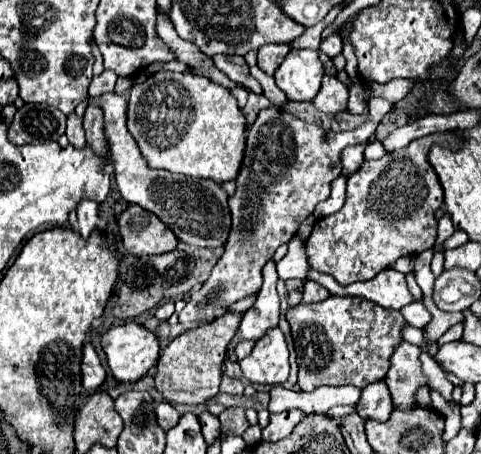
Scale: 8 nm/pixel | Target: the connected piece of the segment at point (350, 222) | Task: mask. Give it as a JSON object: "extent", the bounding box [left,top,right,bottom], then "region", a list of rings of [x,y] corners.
{"extent":[305,130,465,286],"region":[[[453,130],[429,134],[379,160],[367,160],[353,172],[347,178],[345,206],[337,214],[317,220],[305,242],[311,268],[331,274],[339,284],[347,286],[351,282],[371,280],[401,256],[413,256],[433,248],[437,240],[435,210],[443,206],[441,182],[429,162],[429,150],[435,144],[459,150],[465,138]]]}

